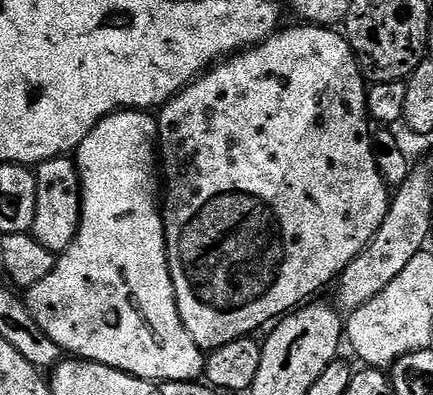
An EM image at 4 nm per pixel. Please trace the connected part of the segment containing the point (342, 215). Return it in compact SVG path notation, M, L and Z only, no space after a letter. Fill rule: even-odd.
M319 25L300 26L304 27L285 26L263 43L217 62L158 111L158 159L166 184L162 195L162 214L164 239L168 243L168 268L174 281L180 324L205 353L230 345L230 341L255 336L259 327L267 328L273 321L319 296L316 294L331 279L332 282L339 280L346 265L362 254L368 242L378 233L388 212L390 188L375 164L373 132L368 131L368 87L352 46L339 30Z

